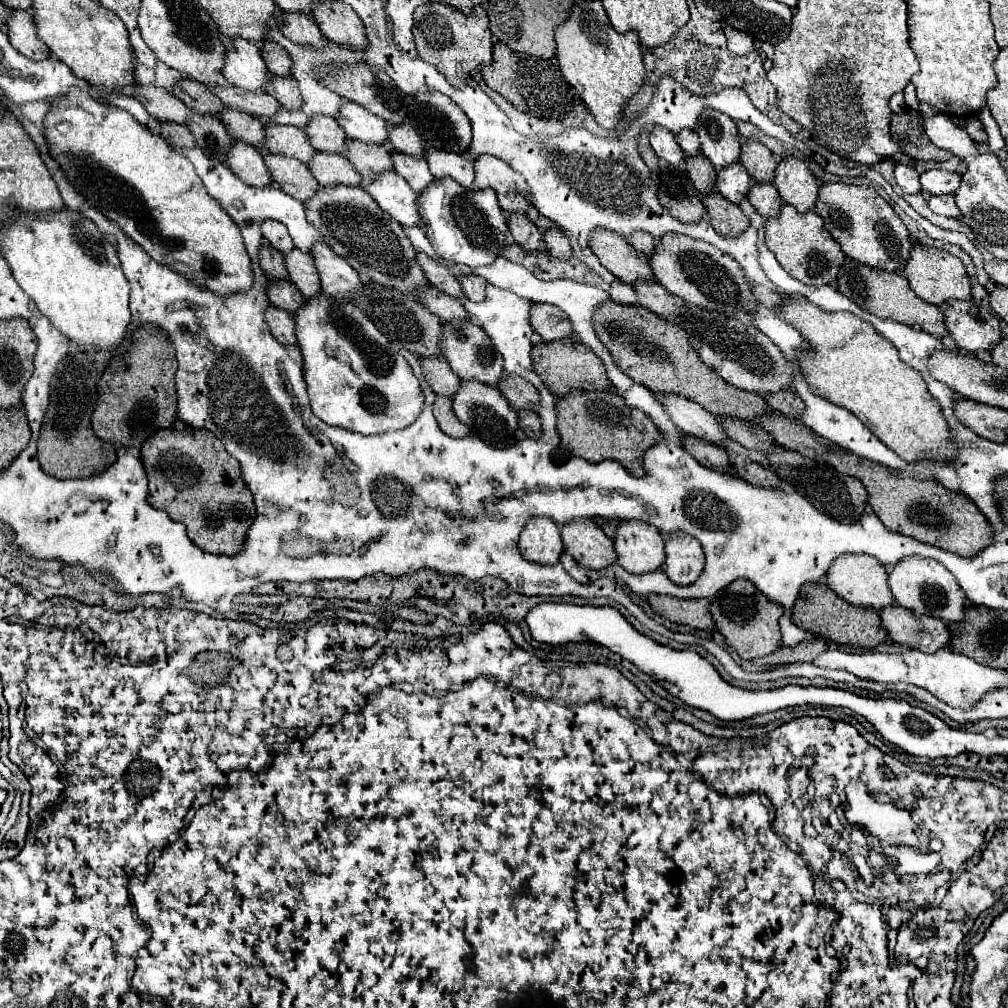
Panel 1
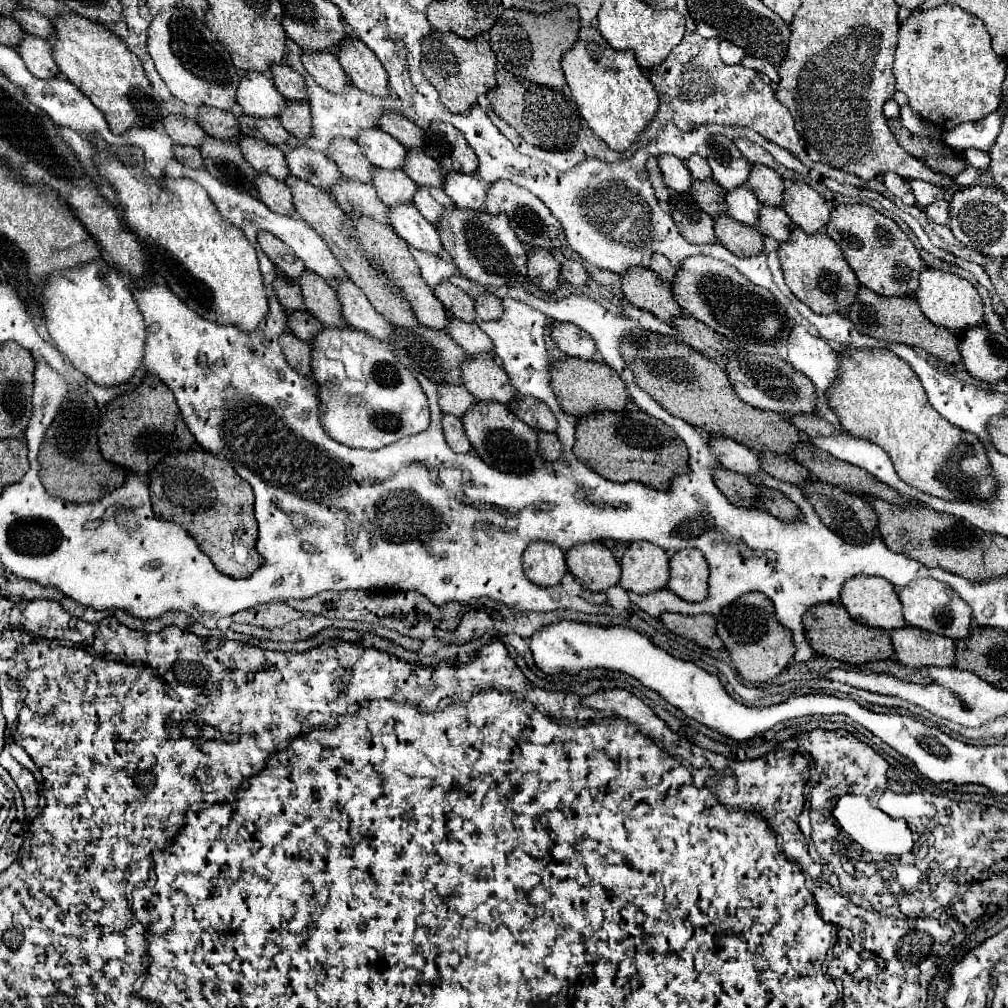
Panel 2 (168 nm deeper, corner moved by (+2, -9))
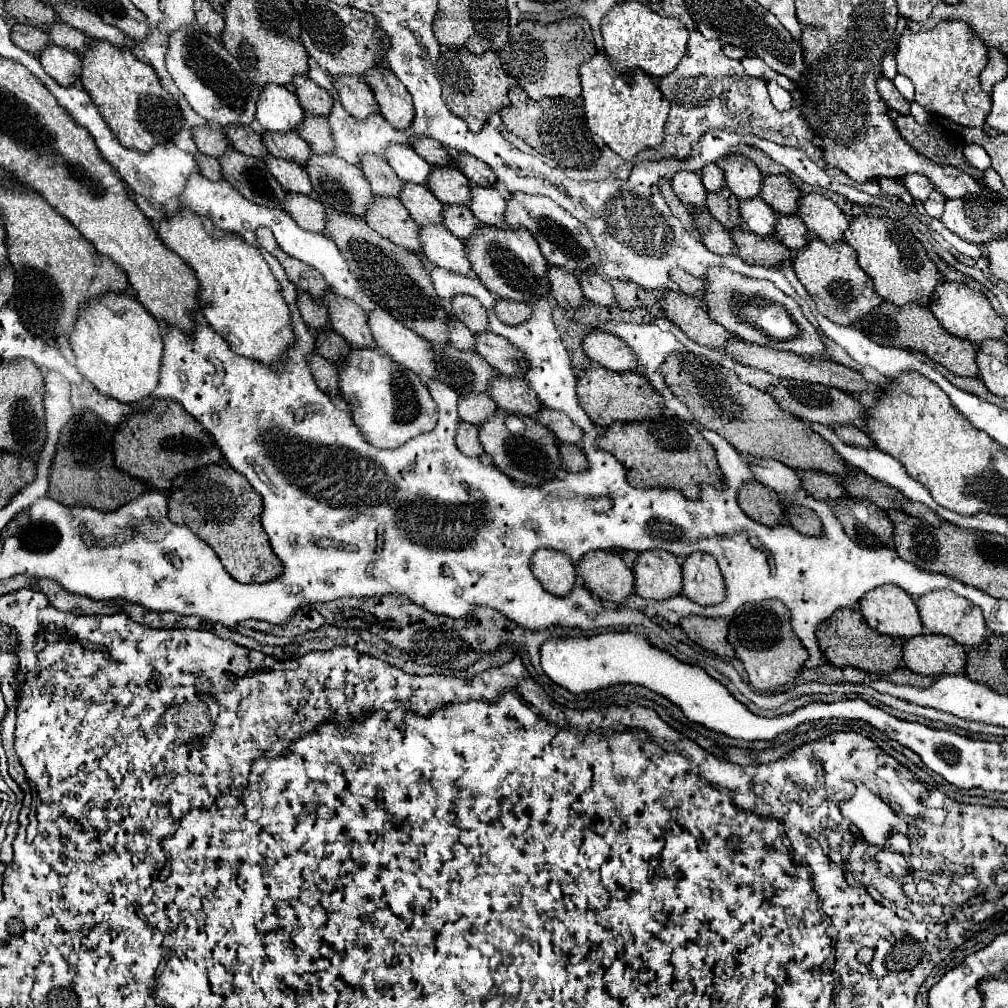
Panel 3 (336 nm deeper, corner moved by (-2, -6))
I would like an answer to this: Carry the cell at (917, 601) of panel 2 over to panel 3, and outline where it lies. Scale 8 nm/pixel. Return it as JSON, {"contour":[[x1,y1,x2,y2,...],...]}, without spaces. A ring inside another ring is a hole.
{"contour":[[939,590,939,592,923,594,917,600,917,608,919,608,921,622,923,622,927,632,949,636,949,638,953,638,955,642,959,642,963,646,979,646,979,644,983,644,985,634,987,634,987,626,985,626,981,610,975,604,971,604,969,600,957,596,955,592]]}

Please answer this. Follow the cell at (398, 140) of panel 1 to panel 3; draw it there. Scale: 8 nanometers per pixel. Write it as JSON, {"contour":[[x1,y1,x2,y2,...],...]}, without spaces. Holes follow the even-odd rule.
{"contour":[[435,166,431,168,429,176,429,190,443,202,443,204,471,204,471,182,455,168,455,166]]}

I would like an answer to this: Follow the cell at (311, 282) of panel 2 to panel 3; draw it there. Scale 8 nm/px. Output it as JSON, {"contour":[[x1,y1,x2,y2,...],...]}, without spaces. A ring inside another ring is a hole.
{"contour":[[329,292,323,302,331,314,333,332,341,334,353,348,377,348,367,326,367,314,359,304,335,292]]}

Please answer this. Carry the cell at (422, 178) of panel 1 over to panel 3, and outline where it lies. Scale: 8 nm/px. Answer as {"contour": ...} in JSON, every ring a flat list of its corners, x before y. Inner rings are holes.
{"contour":[[445,204,443,210,443,222,445,226,461,240,467,240,469,236,475,234,477,228,481,228,483,224,471,214,471,210,467,206,455,206,455,204]]}

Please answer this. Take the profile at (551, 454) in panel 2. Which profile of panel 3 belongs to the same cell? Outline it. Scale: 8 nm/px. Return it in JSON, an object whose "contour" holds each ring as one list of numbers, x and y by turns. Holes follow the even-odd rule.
{"contour":[[561,444,559,450,561,450,563,470,567,470,567,472,585,472,587,470,587,458,579,446]]}

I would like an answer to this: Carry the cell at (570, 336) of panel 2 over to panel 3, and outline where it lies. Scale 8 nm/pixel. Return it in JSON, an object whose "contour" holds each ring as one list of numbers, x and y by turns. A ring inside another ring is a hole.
{"contour":[[591,332,583,342,583,350,593,362,605,366,607,370,625,372,639,368,633,350,621,338,607,332]]}

